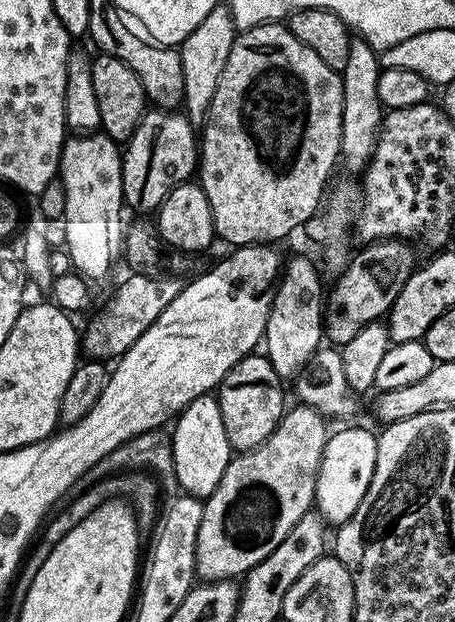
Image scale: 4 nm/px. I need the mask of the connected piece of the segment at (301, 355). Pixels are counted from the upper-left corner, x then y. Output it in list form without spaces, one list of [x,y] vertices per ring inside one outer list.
[[[288,257],[279,285],[275,287],[275,299],[269,312],[265,357],[271,361],[279,378],[291,380],[306,371],[307,361],[320,349],[324,338],[325,288],[323,290],[319,284],[319,274],[309,259]]]

